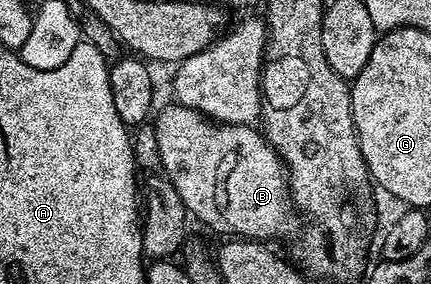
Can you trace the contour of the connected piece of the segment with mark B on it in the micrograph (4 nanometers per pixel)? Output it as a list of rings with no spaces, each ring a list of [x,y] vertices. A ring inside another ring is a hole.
[[[179,103],[173,104],[173,106],[174,106],[173,109],[164,109],[161,111],[160,114],[158,114],[159,112],[157,112],[155,114],[155,117],[157,116],[156,117],[156,149],[158,152],[160,152],[161,163],[164,164],[166,168],[173,169],[173,173],[170,174],[170,180],[171,180],[172,184],[175,185],[177,189],[179,189],[180,194],[182,195],[182,203],[185,205],[185,207],[188,208],[189,214],[191,214],[191,216],[193,218],[195,218],[195,220],[197,217],[197,219],[200,220],[202,224],[209,225],[209,227],[212,228],[214,232],[228,233],[228,234],[224,234],[224,235],[231,235],[233,238],[236,238],[236,239],[251,239],[254,241],[267,242],[269,240],[268,237],[274,236],[275,233],[286,232],[287,229],[290,228],[292,225],[292,213],[294,214],[294,202],[292,200],[292,195],[291,195],[291,192],[288,187],[288,179],[286,176],[284,162],[281,161],[279,155],[277,155],[277,153],[275,153],[275,151],[272,150],[272,146],[269,145],[268,140],[266,138],[264,138],[263,132],[261,132],[261,130],[259,128],[253,127],[251,124],[229,125],[229,126],[227,126],[227,128],[225,128],[225,126],[223,126],[219,123],[213,123],[211,120],[209,120],[209,118],[205,117],[204,114],[199,113],[197,111],[197,109],[188,109],[184,105],[181,105]]]

